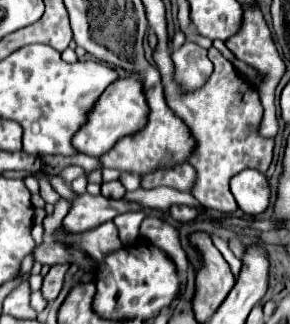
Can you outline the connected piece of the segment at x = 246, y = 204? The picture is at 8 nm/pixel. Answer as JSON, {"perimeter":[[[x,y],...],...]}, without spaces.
{"perimeter":[[[246,169],[238,173],[236,177],[232,177],[230,187],[232,187],[232,195],[236,197],[238,207],[246,215],[252,215],[252,217],[260,215],[268,207],[270,191],[262,173],[254,169]]]}

